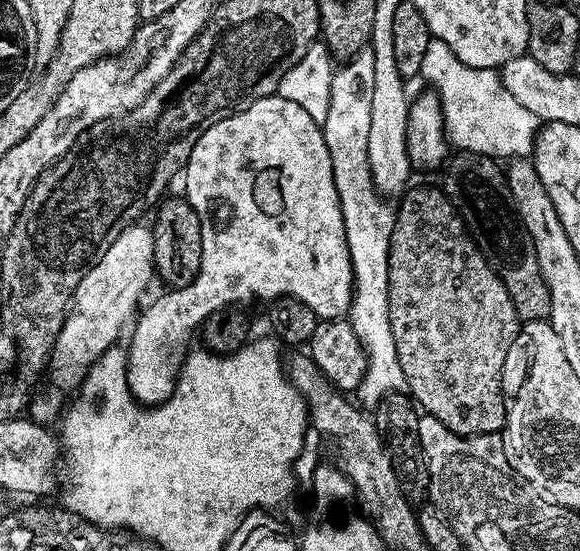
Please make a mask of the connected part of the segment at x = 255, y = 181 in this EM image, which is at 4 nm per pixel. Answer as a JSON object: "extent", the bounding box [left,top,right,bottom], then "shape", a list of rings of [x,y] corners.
{"extent":[126,93,352,408],"shape":[[[275,93],[268,98],[263,98],[254,104],[250,104],[250,108],[246,108],[226,120],[218,120],[218,124],[206,128],[206,132],[202,132],[202,136],[197,140],[190,152],[188,163],[182,171],[183,178],[183,197],[187,198],[188,203],[194,208],[194,212],[198,212],[198,220],[202,224],[202,260],[198,268],[198,276],[192,283],[181,290],[169,289],[164,292],[168,294],[154,299],[149,304],[148,310],[141,309],[139,311],[138,317],[131,327],[131,330],[133,329],[132,343],[126,346],[128,387],[133,398],[145,408],[160,405],[174,392],[176,377],[180,375],[180,365],[184,363],[184,355],[189,353],[190,350],[188,341],[192,338],[192,330],[199,331],[204,322],[214,312],[239,307],[236,306],[239,302],[252,302],[255,298],[260,302],[264,302],[263,304],[268,304],[277,295],[297,298],[299,302],[309,306],[316,314],[317,319],[320,320],[343,319],[352,308],[352,265],[350,264],[350,252],[344,236],[344,221],[342,220],[342,210],[338,200],[338,190],[334,188],[330,152],[326,148],[321,123],[310,120],[307,112],[299,104],[294,104],[294,100],[286,100],[281,98],[279,93]]]}

